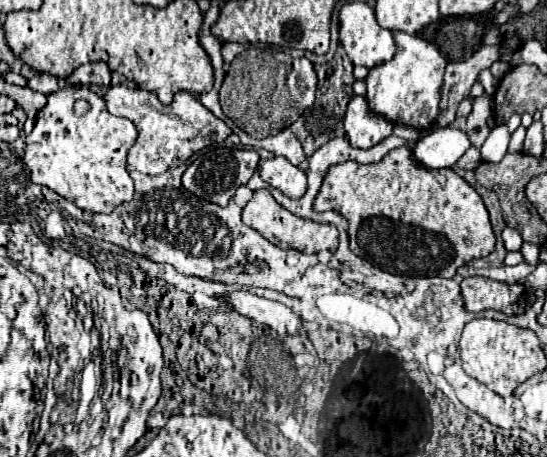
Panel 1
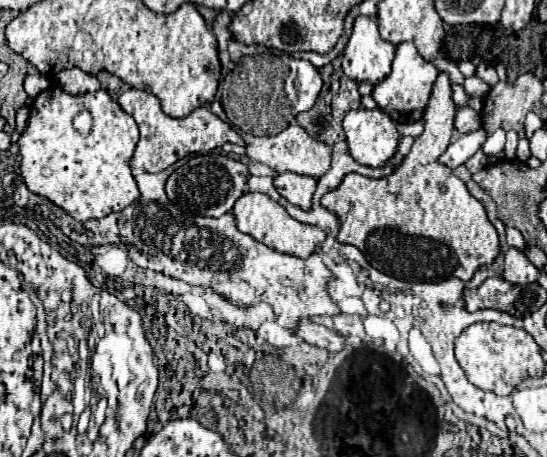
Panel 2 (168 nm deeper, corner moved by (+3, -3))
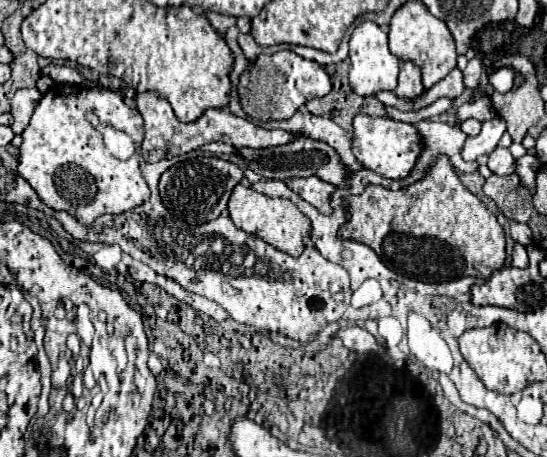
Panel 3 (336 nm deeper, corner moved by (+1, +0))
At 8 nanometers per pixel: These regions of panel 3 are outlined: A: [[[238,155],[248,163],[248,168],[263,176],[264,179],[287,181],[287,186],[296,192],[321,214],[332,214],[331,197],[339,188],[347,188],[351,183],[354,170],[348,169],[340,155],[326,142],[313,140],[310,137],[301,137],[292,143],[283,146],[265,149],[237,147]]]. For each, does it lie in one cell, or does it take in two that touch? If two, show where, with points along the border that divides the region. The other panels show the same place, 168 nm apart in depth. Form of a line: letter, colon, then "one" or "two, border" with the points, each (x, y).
A: two, border (287, 181), (291, 178), (317, 175), (321, 179), (337, 186)

